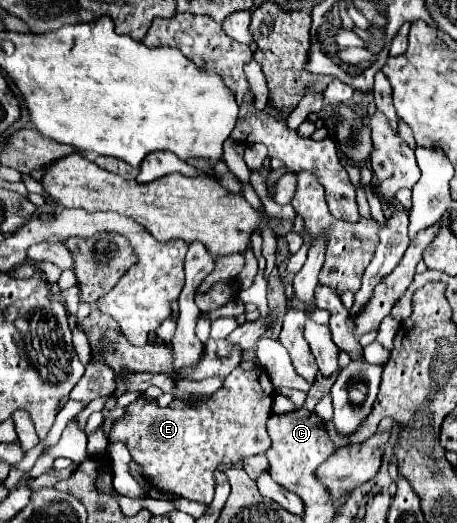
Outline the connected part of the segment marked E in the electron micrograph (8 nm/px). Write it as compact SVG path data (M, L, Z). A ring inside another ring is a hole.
M236 367L224 381L224 387L218 389L214 395L206 397L204 405L188 407L182 401L172 401L168 407L158 407L154 401L136 399L126 409L128 415L118 419L110 441L124 441L128 445L130 455L136 463L152 477L152 483L160 491L176 493L178 497L212 503L214 497L214 471L218 465L236 465L250 455L264 453L270 447L270 439L266 433L266 419L272 415L272 401L274 401L274 387L266 373L266 381L260 379L260 369L242 371Z

